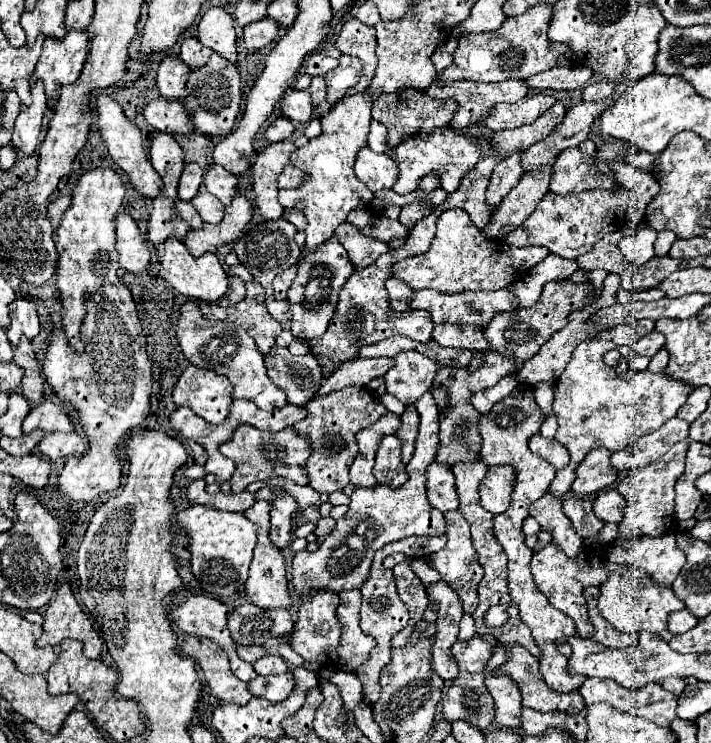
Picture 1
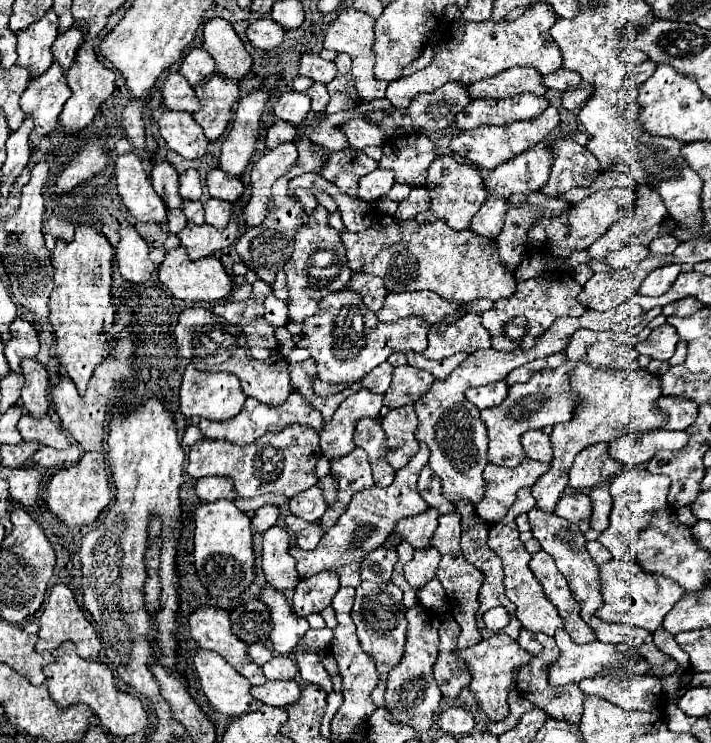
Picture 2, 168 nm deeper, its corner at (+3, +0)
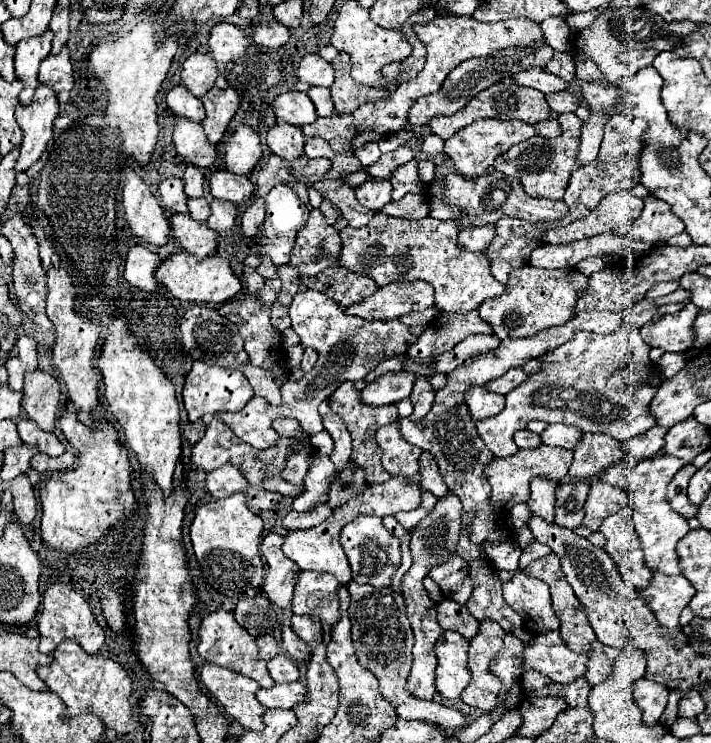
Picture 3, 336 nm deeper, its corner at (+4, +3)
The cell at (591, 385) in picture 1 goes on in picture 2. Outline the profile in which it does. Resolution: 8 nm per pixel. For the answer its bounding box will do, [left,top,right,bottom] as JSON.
[532,362,666,512]

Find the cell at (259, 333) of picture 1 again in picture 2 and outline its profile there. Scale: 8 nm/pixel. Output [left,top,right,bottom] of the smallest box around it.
[212,280,276,360]

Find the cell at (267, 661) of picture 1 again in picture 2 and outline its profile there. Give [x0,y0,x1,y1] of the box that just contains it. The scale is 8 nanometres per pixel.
[262,656,298,680]

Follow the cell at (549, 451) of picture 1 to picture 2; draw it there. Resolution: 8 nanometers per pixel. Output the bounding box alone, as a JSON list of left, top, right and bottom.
[520,430,552,462]

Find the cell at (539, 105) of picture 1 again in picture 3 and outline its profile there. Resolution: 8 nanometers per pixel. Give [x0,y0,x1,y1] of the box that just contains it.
[429,83,549,139]

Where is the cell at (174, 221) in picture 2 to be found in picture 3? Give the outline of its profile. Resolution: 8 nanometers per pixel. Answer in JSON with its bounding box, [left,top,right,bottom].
[159,177,187,215]

